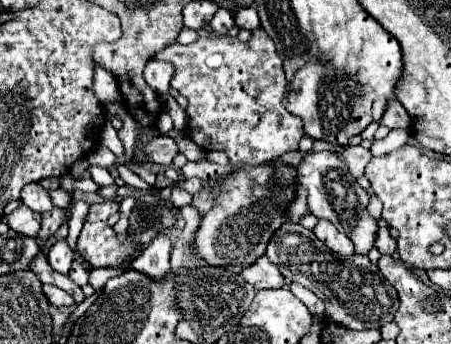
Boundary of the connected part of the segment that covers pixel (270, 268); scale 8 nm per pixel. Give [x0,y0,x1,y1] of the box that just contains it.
[242,257,284,289]

